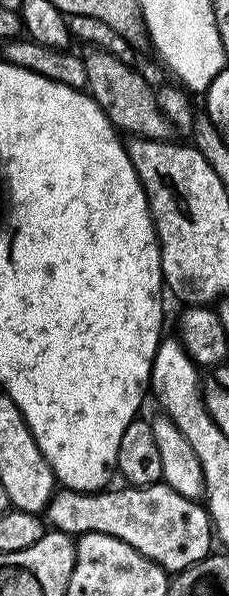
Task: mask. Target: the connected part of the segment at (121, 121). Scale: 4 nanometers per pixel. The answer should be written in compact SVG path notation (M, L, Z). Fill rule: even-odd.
M91 49L88 52L88 55L84 54L82 56L85 77L87 78L85 90L93 101L97 101L97 105L103 110L105 117L109 117L109 121L115 126L115 130L124 136L137 139L170 140L173 135L173 129L169 125L169 121L165 121L165 113L161 113L161 109L157 105L156 88L151 87L150 81L141 72L134 71L136 68L132 64L113 57L113 53L98 49Z

